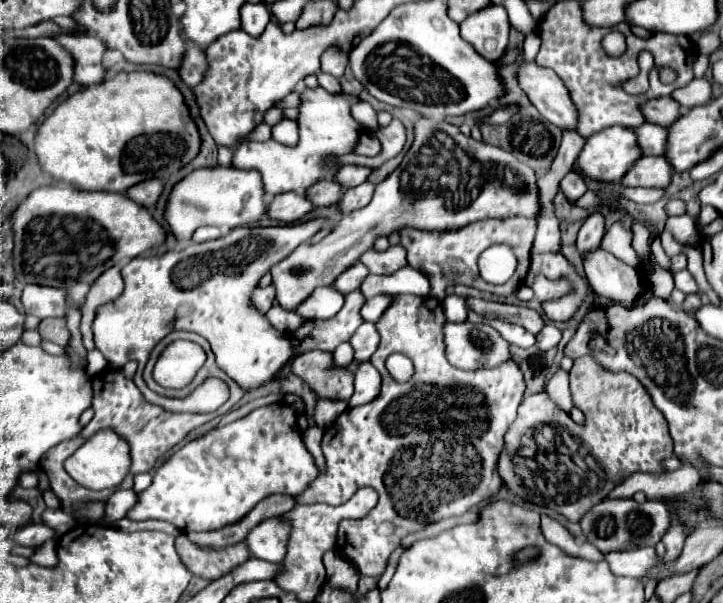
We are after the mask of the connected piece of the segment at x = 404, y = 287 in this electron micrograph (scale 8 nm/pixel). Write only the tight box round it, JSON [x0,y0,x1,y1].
[362,266,430,298]

